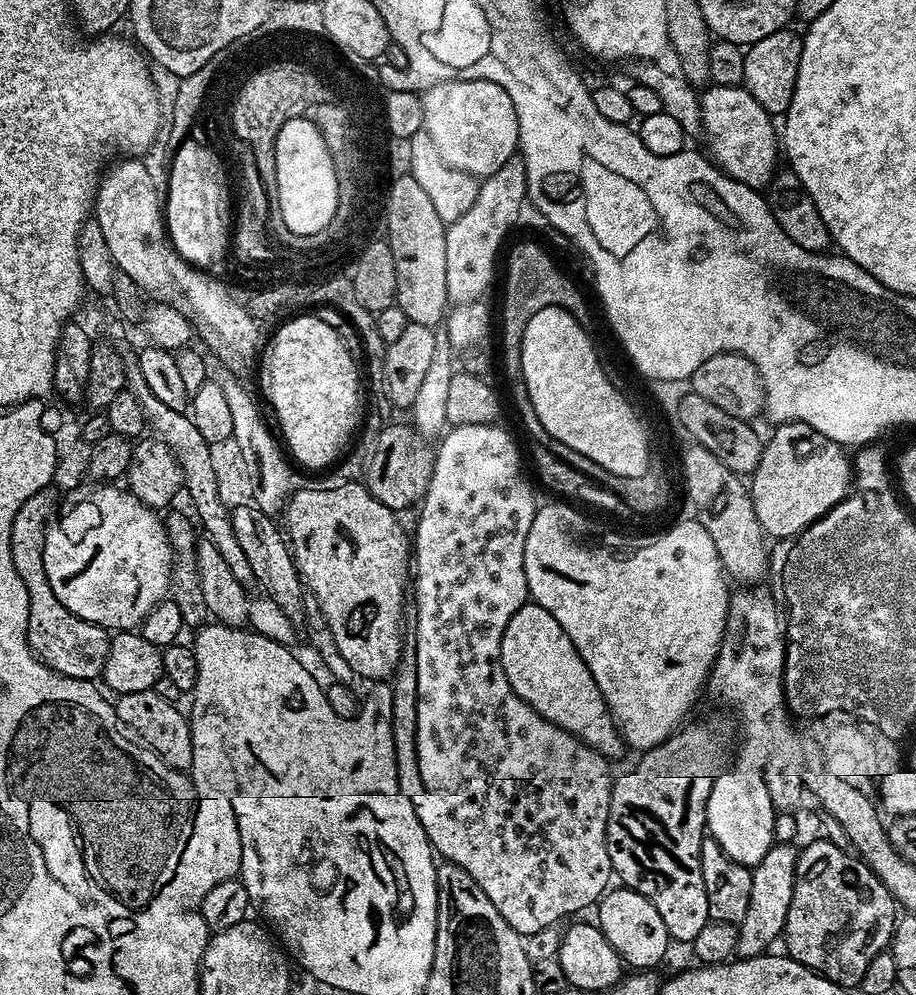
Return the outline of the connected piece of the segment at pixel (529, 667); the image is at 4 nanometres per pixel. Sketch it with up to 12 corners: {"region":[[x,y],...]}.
{"region":[[542,604],[504,632],[517,693],[540,688],[547,719],[609,754],[622,741],[596,713],[588,668]]}

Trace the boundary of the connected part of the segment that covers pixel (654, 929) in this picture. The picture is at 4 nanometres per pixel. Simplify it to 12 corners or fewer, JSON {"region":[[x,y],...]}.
{"region":[[609,891],[597,927],[625,965],[668,956],[666,923],[647,897]]}

